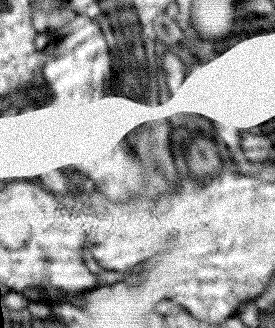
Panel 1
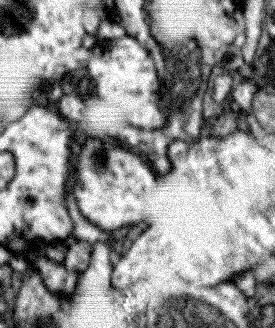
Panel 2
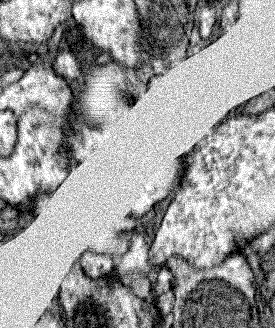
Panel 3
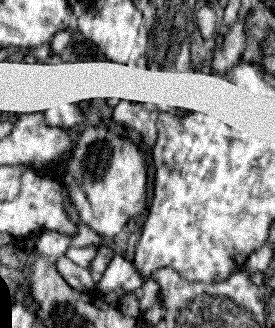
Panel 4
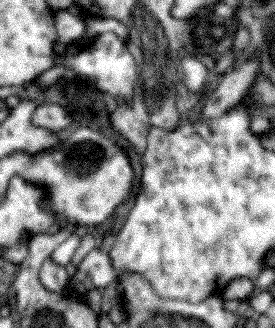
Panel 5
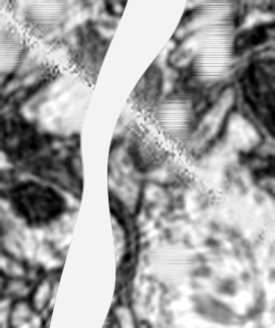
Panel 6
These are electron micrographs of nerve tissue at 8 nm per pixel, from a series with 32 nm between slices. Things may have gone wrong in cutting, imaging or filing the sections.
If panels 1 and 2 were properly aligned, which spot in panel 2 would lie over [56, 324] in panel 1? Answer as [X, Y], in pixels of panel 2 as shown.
[33, 280]

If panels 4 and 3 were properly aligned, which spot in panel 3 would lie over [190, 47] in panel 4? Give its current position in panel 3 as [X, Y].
[187, 44]

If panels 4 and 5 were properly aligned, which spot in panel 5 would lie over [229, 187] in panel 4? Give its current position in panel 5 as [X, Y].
[218, 198]

